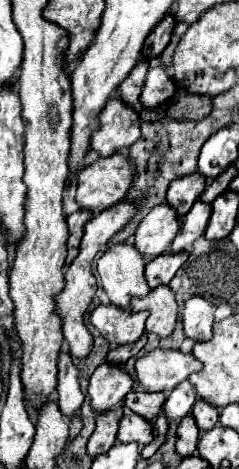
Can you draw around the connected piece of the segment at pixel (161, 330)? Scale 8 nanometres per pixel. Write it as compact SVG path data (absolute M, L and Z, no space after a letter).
M158 286L144 298L134 298L132 312L142 312L142 310L150 312L146 320L146 332L154 332L160 338L166 338L172 334L178 306L174 300L174 292L168 286Z

